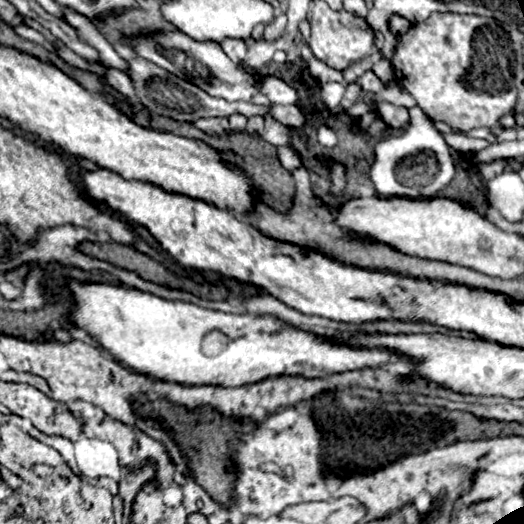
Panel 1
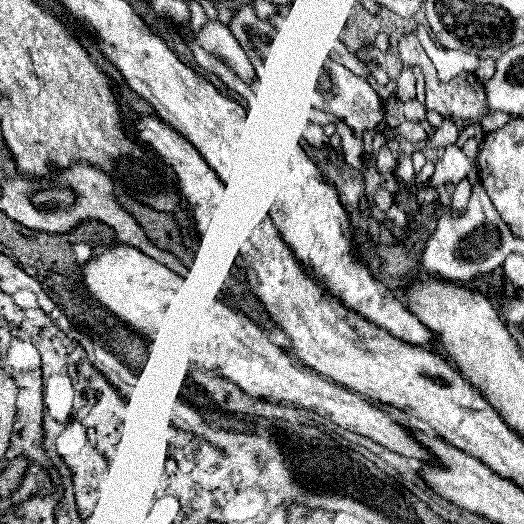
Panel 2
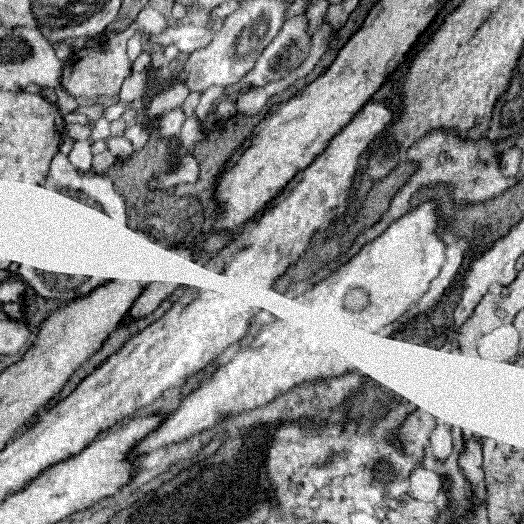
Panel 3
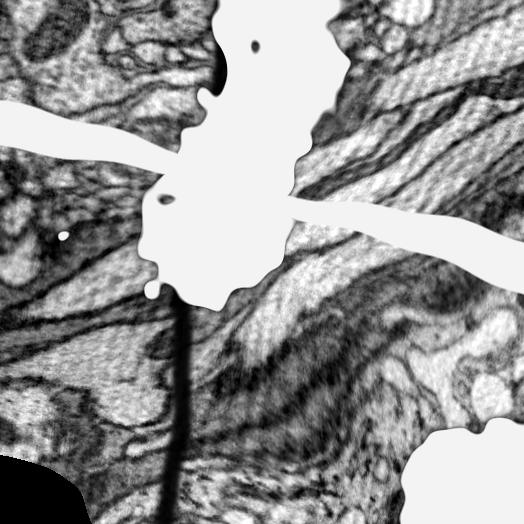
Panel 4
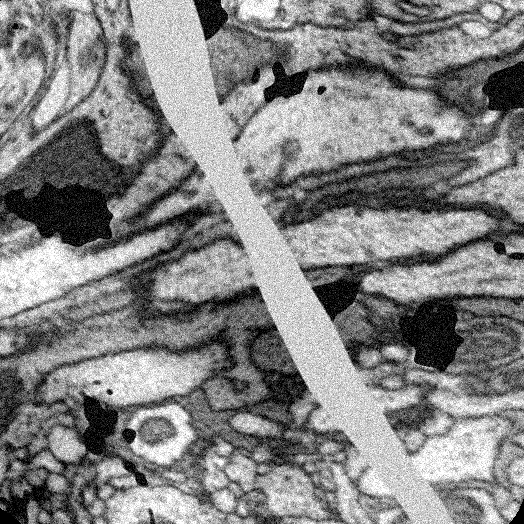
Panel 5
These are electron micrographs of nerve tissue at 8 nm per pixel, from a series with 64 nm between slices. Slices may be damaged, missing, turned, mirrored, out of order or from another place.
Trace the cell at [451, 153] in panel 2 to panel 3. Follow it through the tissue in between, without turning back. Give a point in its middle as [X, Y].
[77, 132]

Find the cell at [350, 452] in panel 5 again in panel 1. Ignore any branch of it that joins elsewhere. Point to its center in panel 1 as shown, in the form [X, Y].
[275, 29]

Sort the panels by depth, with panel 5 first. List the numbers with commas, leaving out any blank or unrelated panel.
5, 1, 3, 2, 4

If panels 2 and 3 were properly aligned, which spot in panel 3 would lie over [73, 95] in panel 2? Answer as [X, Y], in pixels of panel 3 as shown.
[426, 90]

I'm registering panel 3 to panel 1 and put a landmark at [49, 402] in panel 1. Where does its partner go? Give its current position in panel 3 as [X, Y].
[519, 280]

